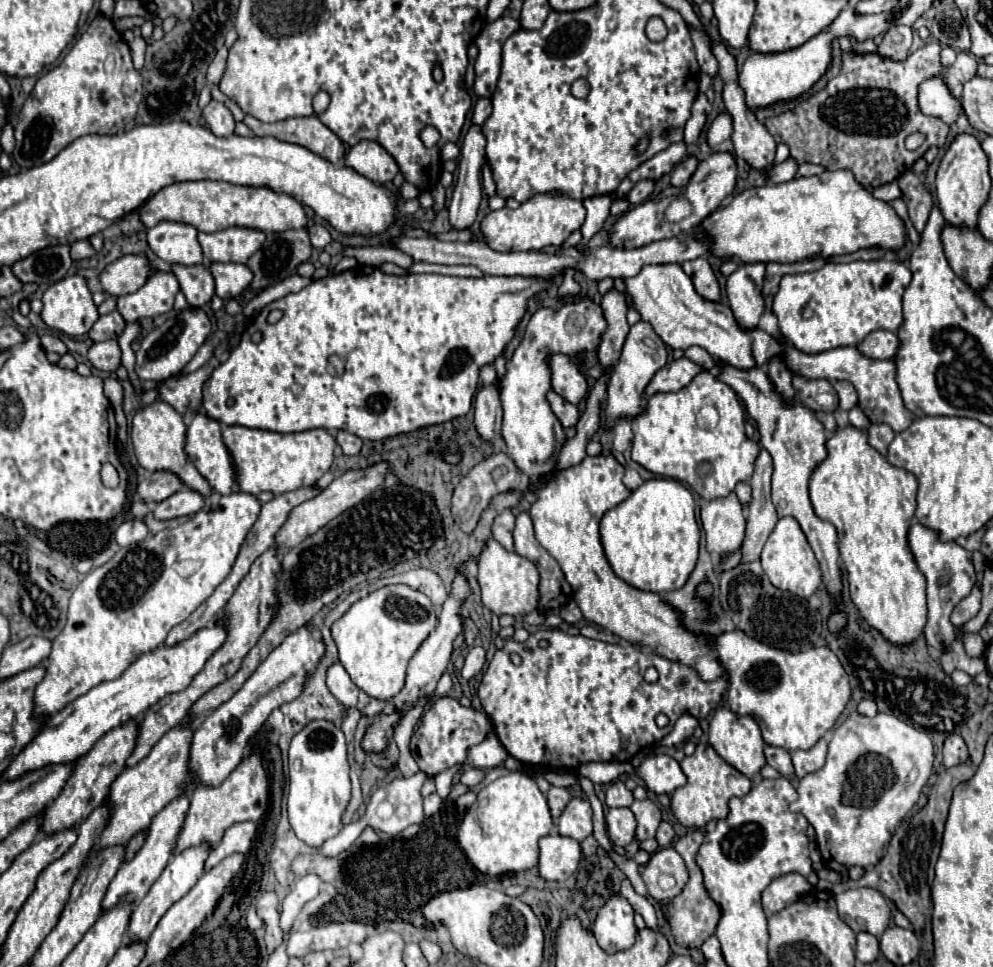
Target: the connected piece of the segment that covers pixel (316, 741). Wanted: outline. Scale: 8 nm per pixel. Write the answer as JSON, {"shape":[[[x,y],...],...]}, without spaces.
{"shape":[[[309,721],[289,745],[287,813],[295,835],[311,847],[321,847],[343,827],[341,815],[349,803],[349,761],[343,731],[333,721]]]}

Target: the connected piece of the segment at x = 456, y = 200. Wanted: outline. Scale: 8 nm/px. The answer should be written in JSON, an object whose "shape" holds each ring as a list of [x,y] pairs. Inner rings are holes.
{"shape":[[[471,125],[459,157],[459,175],[449,205],[449,223],[453,229],[467,229],[477,217],[481,203],[481,165],[485,163],[485,135],[479,125]]]}

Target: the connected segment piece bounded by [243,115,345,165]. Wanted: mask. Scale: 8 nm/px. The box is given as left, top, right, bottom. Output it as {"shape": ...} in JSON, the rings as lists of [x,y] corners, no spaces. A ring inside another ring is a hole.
{"shape":[[[245,115],[243,123],[257,137],[269,135],[279,141],[301,145],[301,147],[313,151],[315,155],[331,161],[333,165],[341,165],[339,161],[345,157],[343,143],[315,115],[301,117],[301,119],[285,119],[285,121],[277,121],[277,123],[263,123],[251,115]]]}

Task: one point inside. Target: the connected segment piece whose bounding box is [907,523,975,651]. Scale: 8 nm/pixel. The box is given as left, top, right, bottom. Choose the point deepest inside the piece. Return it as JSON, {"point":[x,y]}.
{"point":[936,559]}

